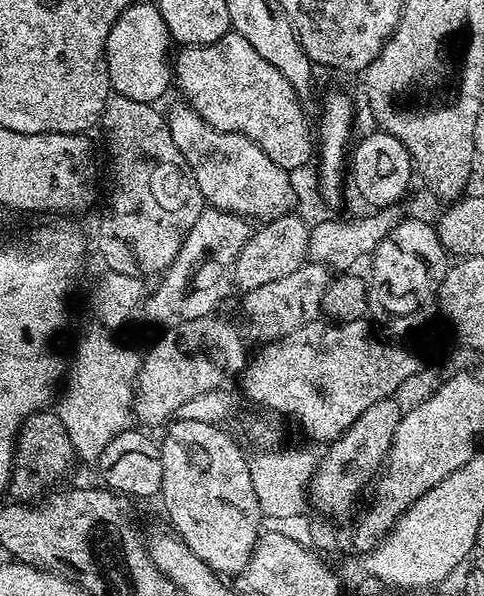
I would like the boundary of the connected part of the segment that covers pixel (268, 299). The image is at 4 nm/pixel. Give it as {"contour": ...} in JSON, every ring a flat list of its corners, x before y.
{"contour":[[306,261,304,266,295,268,288,276,263,284,260,288,244,291,241,306,245,309,245,318,249,326,261,337,261,340,282,338,295,328,303,328,308,322,316,322,322,317,323,294,331,281,329,267,318,262]]}

